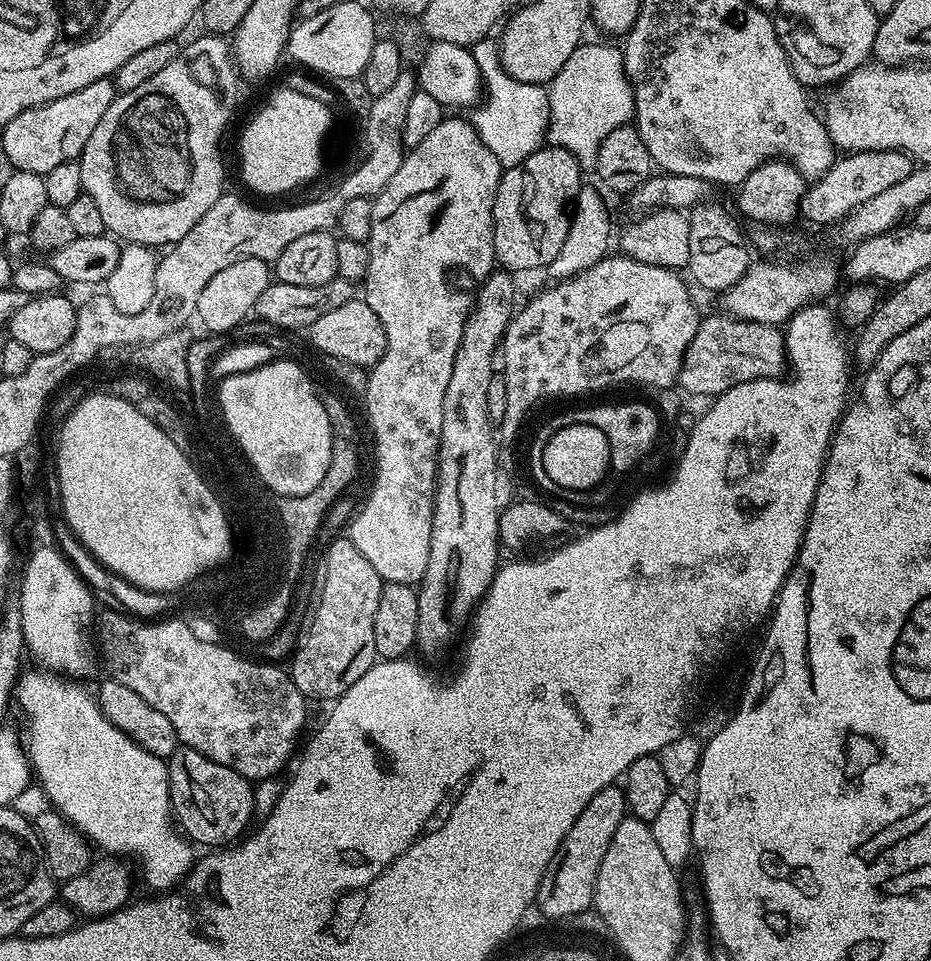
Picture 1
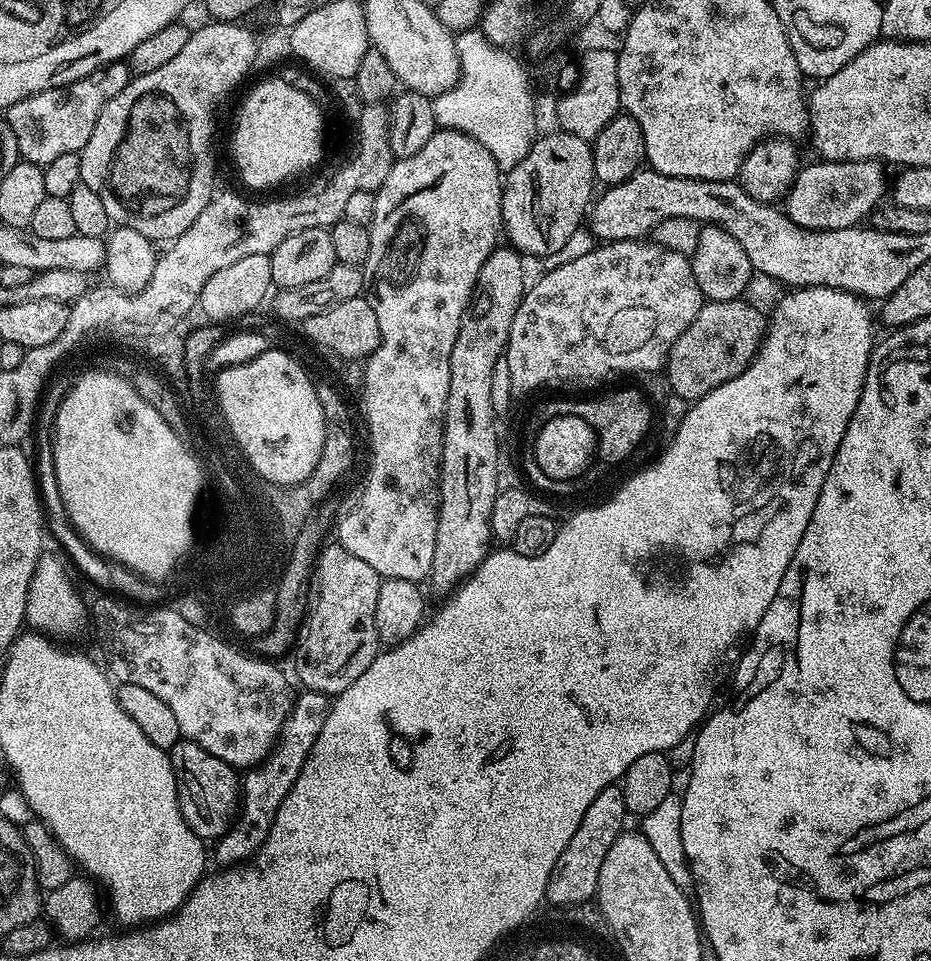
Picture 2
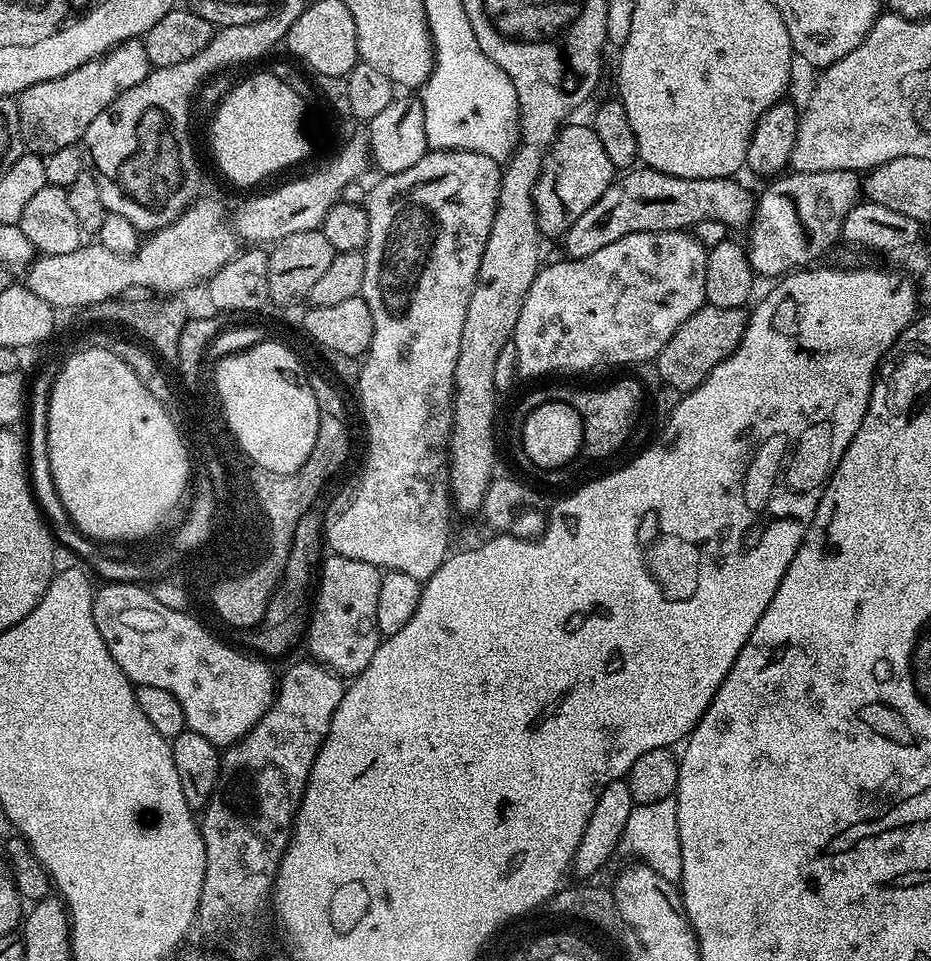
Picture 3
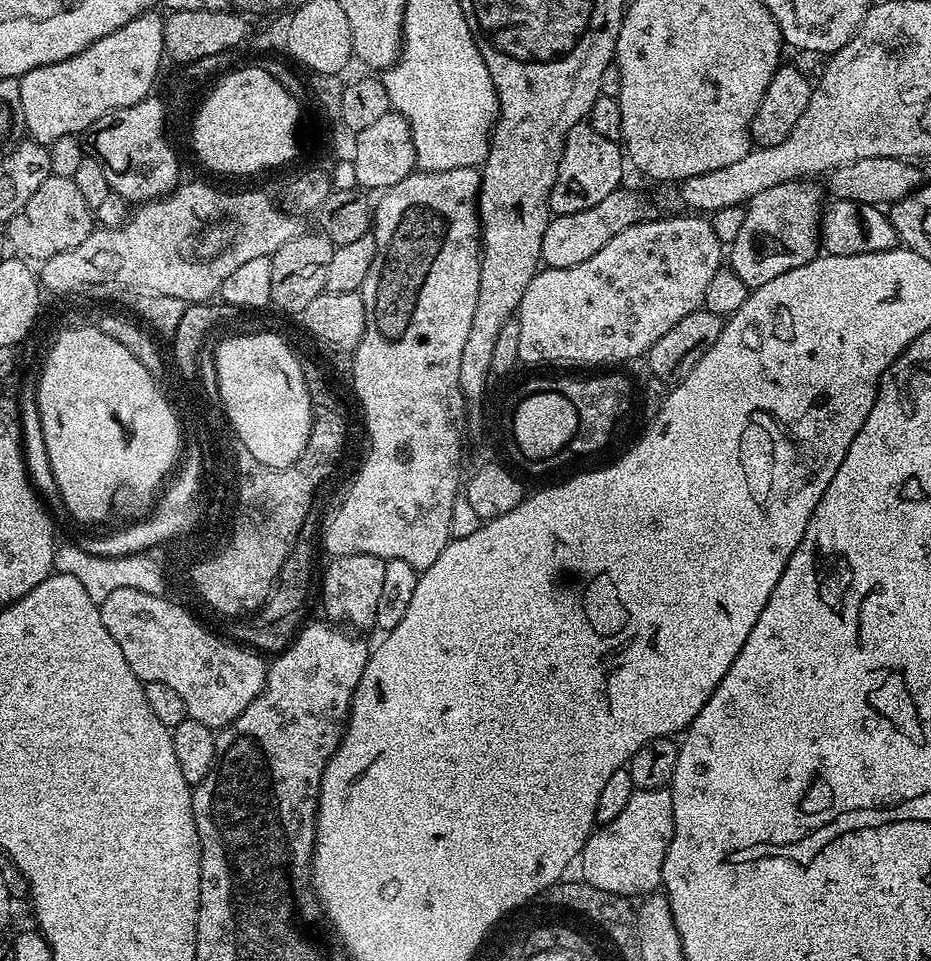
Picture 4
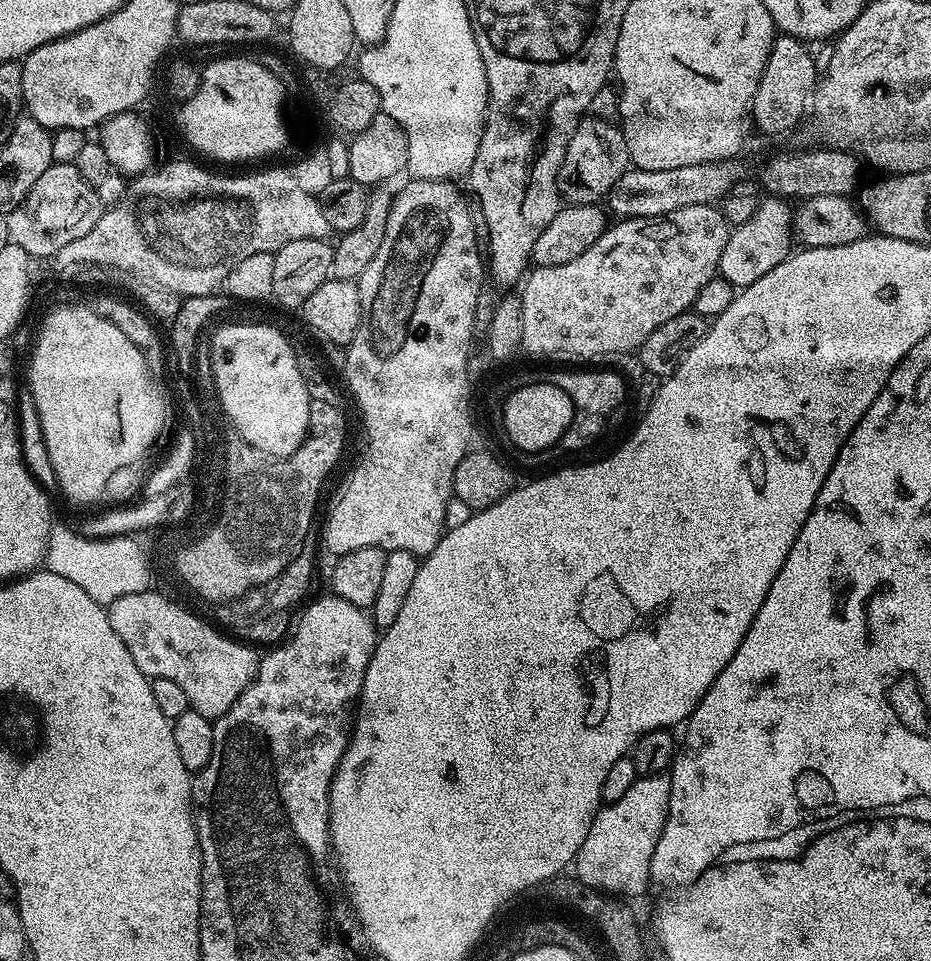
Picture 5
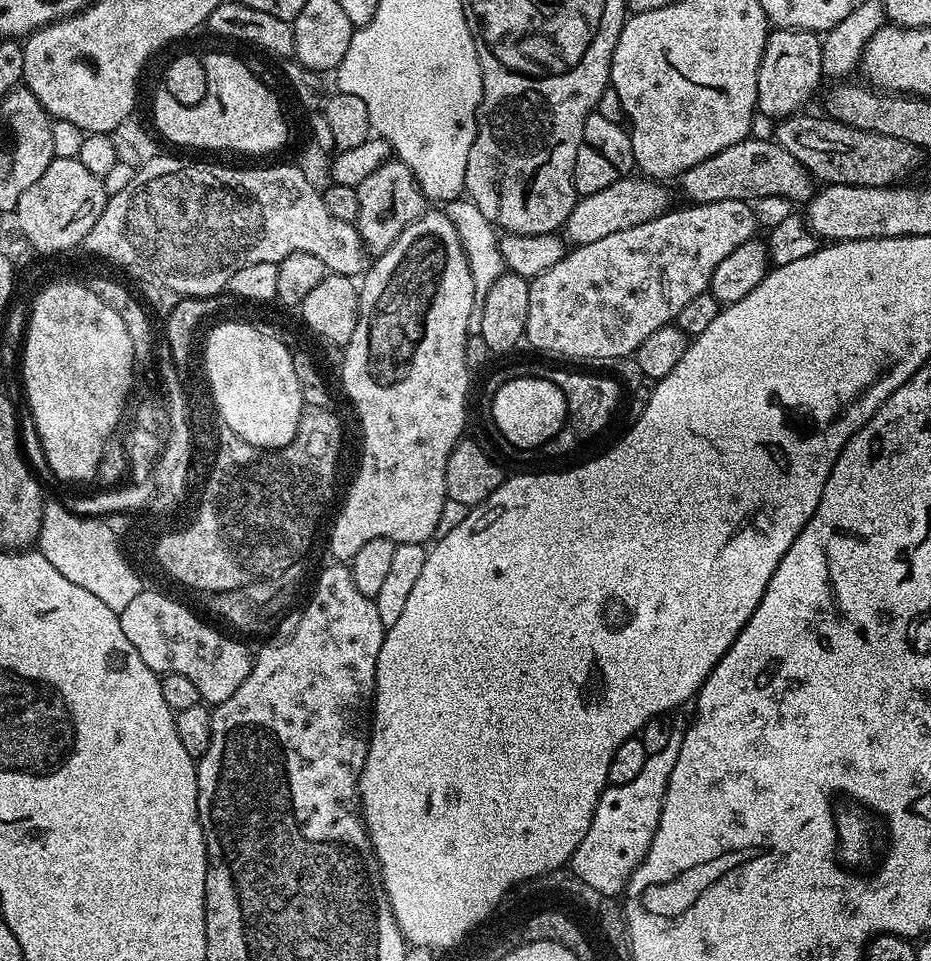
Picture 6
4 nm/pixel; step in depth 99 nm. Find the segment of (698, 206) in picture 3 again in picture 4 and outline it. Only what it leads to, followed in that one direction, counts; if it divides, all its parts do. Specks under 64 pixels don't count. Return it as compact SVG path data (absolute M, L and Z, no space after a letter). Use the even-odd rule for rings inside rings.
M627 186L606 194L598 206L590 206L590 210L578 210L578 214L565 216L553 215L546 226L546 234L542 234L541 261L550 268L569 268L578 266L578 262L586 262L586 258L594 258L614 234L622 234L635 224L653 219L652 204L640 192L631 192Z

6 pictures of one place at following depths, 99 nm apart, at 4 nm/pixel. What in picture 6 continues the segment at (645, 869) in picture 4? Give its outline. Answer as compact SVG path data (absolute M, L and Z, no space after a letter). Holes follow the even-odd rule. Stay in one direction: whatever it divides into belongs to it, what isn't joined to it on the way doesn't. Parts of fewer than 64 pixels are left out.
M673 727L669 744L663 750L648 753L646 766L642 766L638 778L611 785L598 798L590 830L586 830L586 838L578 842L578 850L574 850L570 861L570 868L578 870L582 874L580 878L590 882L594 888L604 892L618 890L626 874L632 874L642 858L646 858L650 842L654 842L654 834L658 830L666 786L674 771L674 762L678 762L683 737L684 728Z

